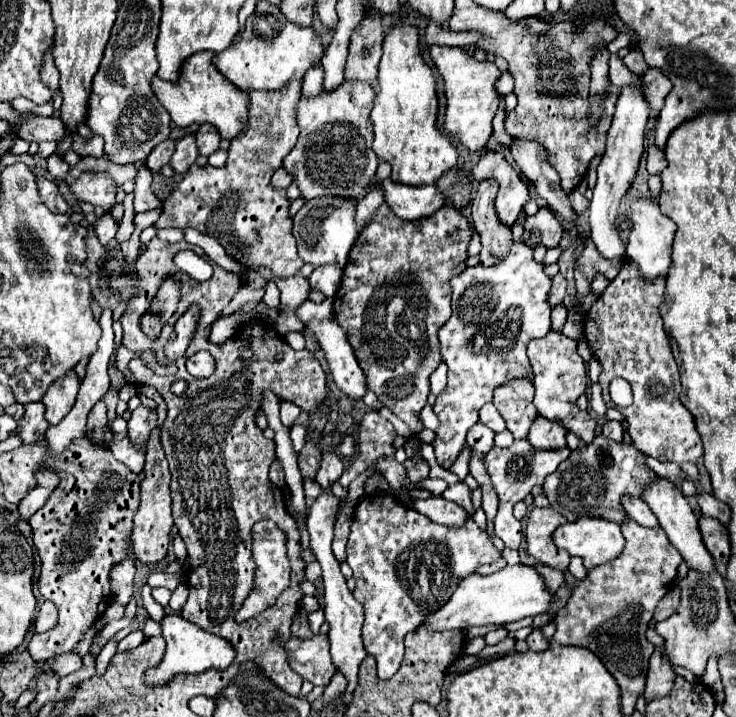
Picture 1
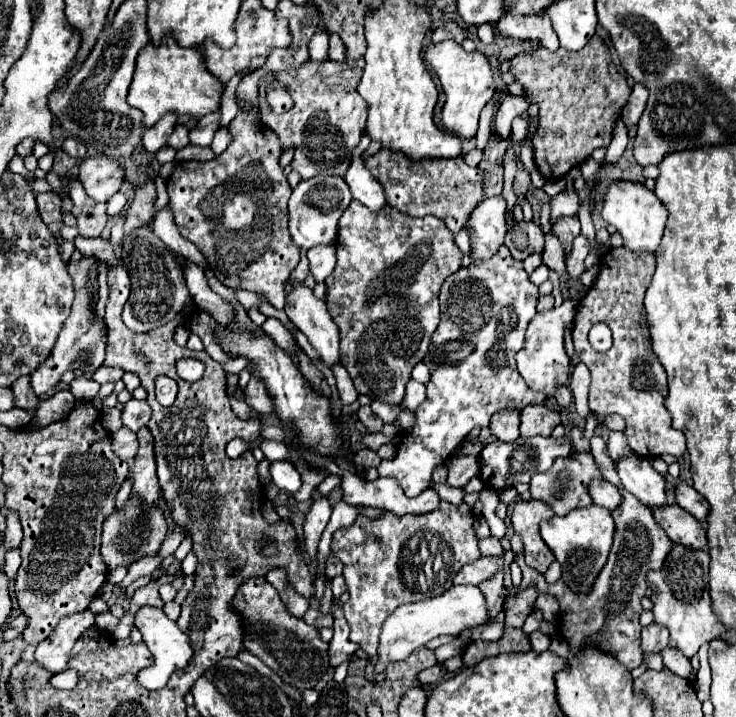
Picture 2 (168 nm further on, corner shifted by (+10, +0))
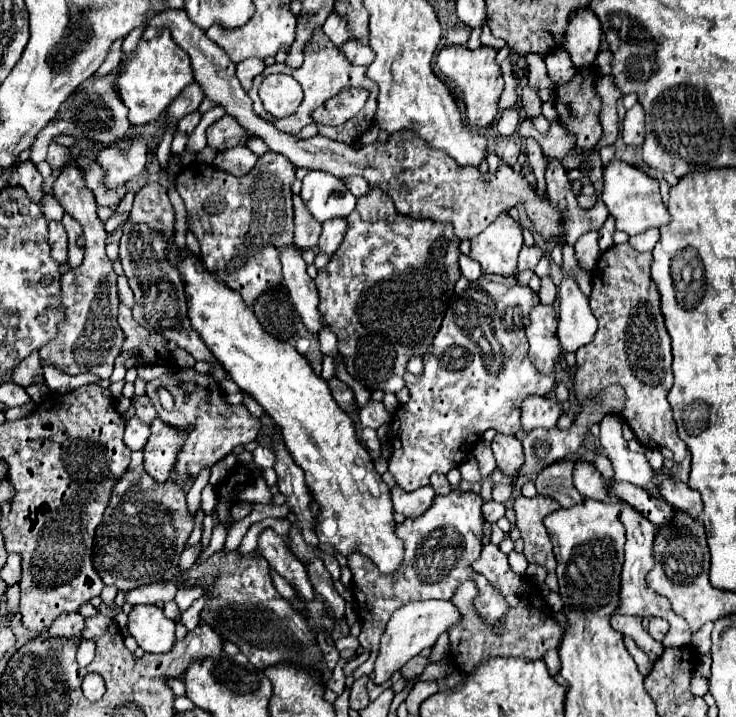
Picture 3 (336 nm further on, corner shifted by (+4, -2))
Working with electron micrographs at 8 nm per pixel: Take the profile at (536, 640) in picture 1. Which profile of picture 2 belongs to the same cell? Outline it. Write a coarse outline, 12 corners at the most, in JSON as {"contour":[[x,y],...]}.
{"contour":[[539,630],[531,634],[535,652],[545,652],[551,638]]}

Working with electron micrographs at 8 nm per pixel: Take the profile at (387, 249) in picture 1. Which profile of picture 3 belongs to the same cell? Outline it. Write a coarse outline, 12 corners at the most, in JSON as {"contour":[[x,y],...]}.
{"contour":[[357,198],[315,284],[345,368],[397,394],[461,276],[451,224]]}

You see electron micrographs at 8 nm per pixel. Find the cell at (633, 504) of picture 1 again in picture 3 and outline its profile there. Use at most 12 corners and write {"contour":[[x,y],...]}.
{"contour":[[575,462],[573,482],[585,498],[609,500],[601,472],[591,462]]}

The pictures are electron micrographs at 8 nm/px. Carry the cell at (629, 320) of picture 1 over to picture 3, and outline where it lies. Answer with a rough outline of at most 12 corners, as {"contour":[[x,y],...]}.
{"contour":[[611,246],[591,274],[599,330],[573,392],[627,394],[643,446],[687,446],[667,400],[671,338],[651,252]]}

